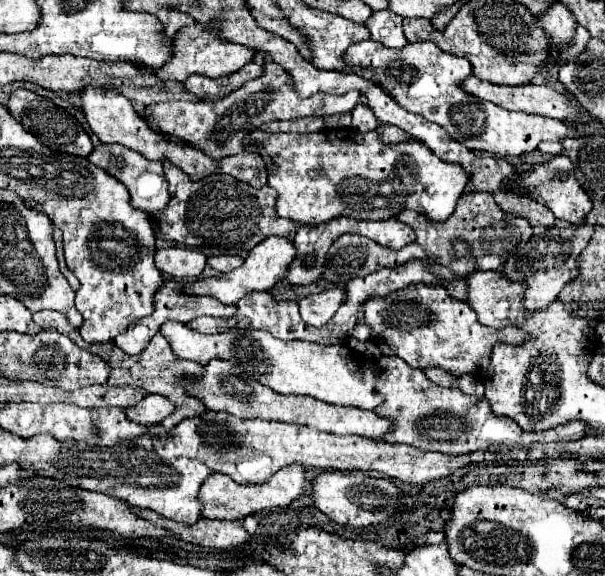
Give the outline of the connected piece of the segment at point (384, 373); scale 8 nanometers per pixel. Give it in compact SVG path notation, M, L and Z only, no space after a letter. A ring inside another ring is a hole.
M381 356L377 362L377 386L383 386L385 402L375 410L381 418L393 422L393 430L385 434L383 442L403 442L423 452L469 454L493 444L529 446L533 442L569 442L581 440L589 434L583 422L563 424L543 432L525 432L507 416L495 416L485 398L467 396L457 388L443 388L433 384L423 370L411 368L395 356Z

